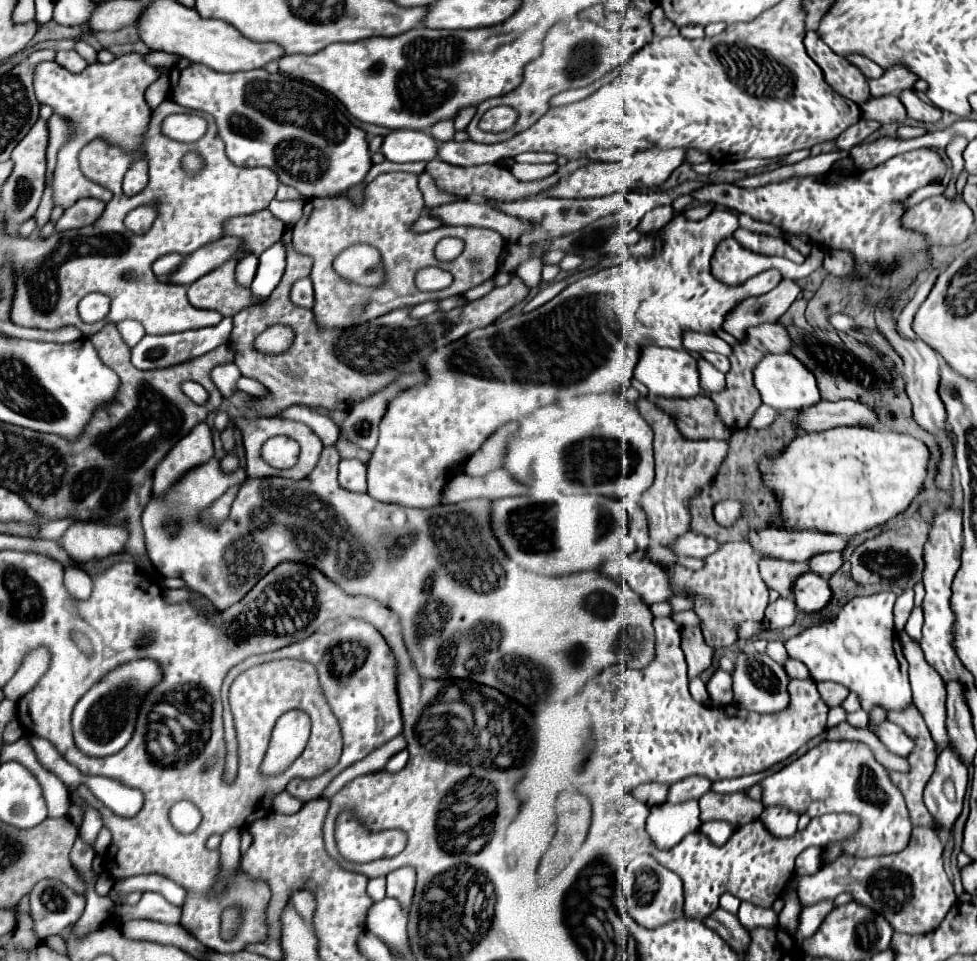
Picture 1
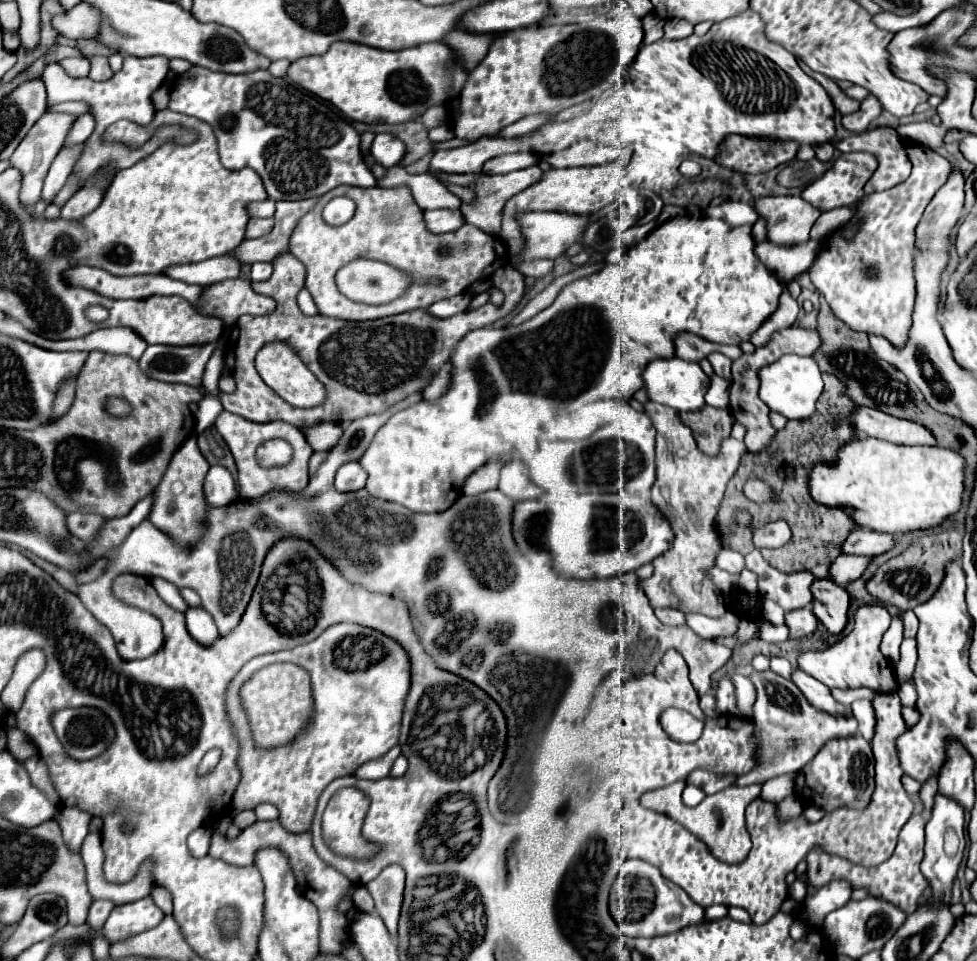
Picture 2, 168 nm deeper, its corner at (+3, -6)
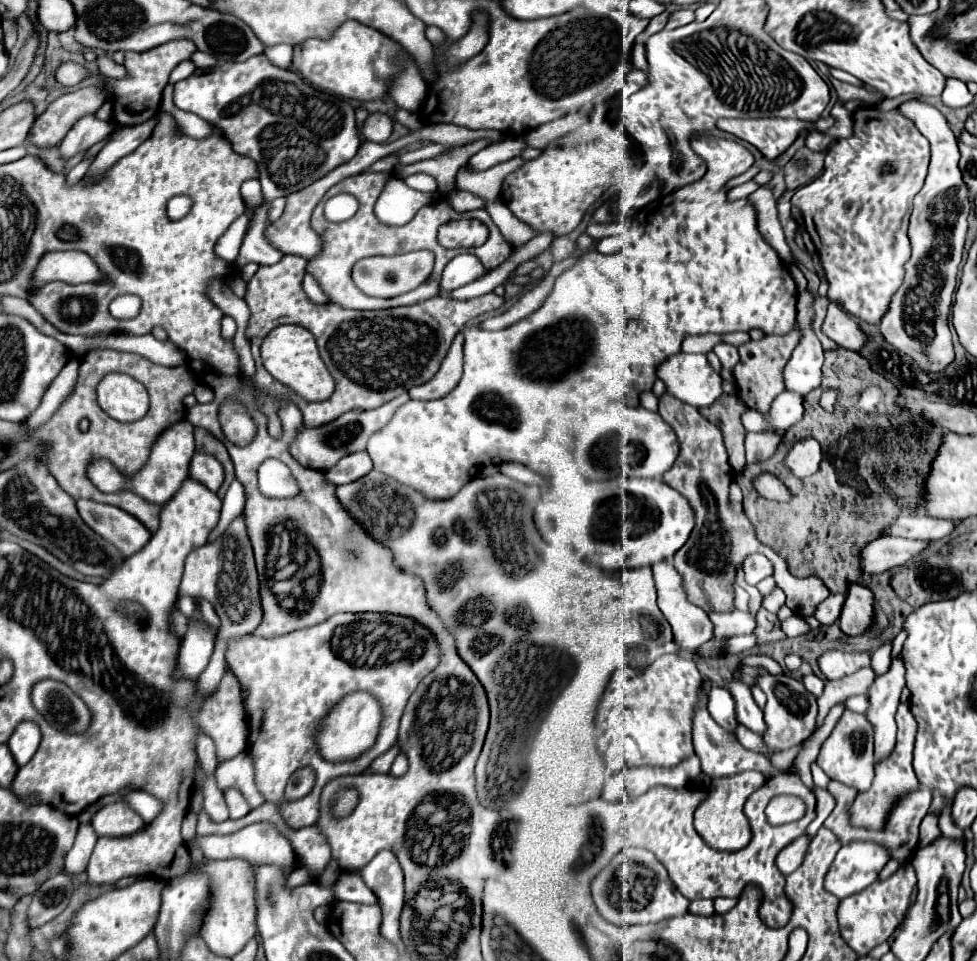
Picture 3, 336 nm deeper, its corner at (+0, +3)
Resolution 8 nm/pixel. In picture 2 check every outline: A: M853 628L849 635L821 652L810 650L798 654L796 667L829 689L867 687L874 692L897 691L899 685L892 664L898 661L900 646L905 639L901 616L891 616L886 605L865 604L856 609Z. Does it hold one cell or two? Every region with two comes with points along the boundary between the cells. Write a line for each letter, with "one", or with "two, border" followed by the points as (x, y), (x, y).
A: two, border (893, 617), (883, 633), (879, 644), (881, 654), (891, 664)

